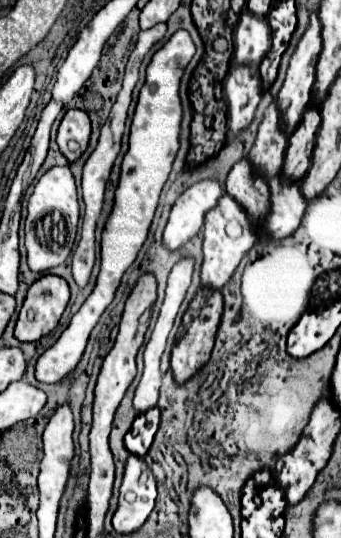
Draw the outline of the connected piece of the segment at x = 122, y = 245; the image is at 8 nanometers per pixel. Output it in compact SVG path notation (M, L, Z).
M180 29L176 31L164 47L160 47L154 55L150 65L146 67L146 83L140 89L138 105L134 111L132 127L130 127L130 145L122 159L120 167L120 181L114 195L114 207L112 213L106 219L104 231L102 231L102 263L100 273L96 279L96 287L90 293L90 297L84 301L80 311L70 319L70 325L64 329L60 339L46 349L40 359L36 361L36 373L34 377L42 383L58 383L64 375L68 375L80 361L88 335L92 327L96 325L98 317L104 313L104 309L112 303L114 293L120 285L120 279L124 271L134 263L142 243L146 241L160 191L170 175L172 161L176 157L176 151L180 147L180 121L182 121L182 107L180 107L180 79L184 75L186 65L190 63L196 47L190 39L190 35Z

